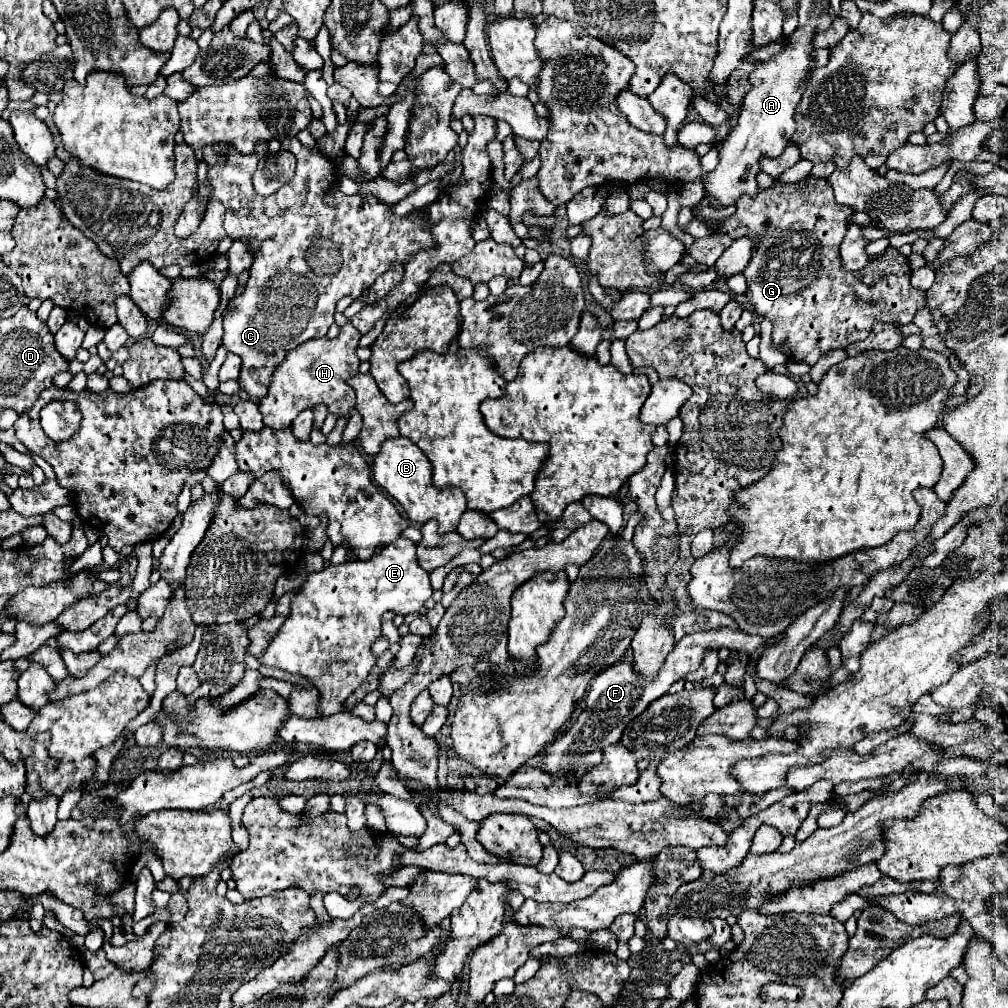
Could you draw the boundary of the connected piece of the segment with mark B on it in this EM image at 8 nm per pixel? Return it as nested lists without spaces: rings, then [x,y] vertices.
[[[404,436],[390,438],[388,442],[384,442],[382,450],[374,458],[372,472],[374,472],[374,480],[402,504],[404,512],[412,522],[424,524],[428,520],[436,520],[438,532],[442,536],[456,530],[458,520],[466,510],[466,498],[460,488],[440,490],[432,484],[432,464],[414,442],[410,442]]]

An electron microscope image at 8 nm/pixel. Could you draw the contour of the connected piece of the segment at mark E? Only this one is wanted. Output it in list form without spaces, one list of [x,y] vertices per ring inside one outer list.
[[[398,538],[396,542],[384,546],[382,552],[374,554],[370,560],[350,560],[338,566],[328,566],[304,580],[300,592],[292,600],[290,616],[270,642],[268,652],[260,656],[260,662],[264,666],[278,666],[286,672],[306,676],[322,694],[318,714],[332,716],[342,710],[346,698],[366,680],[370,668],[376,664],[376,656],[370,648],[382,636],[382,614],[386,610],[404,612],[404,616],[418,612],[428,602],[432,592],[428,572],[416,562],[416,546],[406,538]]]

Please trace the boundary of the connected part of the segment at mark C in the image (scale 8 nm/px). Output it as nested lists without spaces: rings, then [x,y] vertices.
[[[284,138],[282,148],[292,152],[298,160],[296,174],[286,186],[282,186],[268,198],[258,196],[252,186],[252,172],[256,170],[260,155],[268,153],[268,142],[257,144],[252,154],[240,154],[238,150],[232,150],[232,146],[226,148],[230,148],[226,166],[208,172],[212,184],[212,196],[218,198],[226,208],[226,220],[224,220],[226,234],[232,240],[246,242],[248,248],[252,250],[254,262],[250,268],[246,290],[240,296],[234,296],[228,308],[224,310],[224,344],[230,352],[242,358],[242,374],[240,374],[242,388],[250,396],[262,398],[272,382],[274,372],[258,372],[258,370],[262,368],[274,370],[276,366],[280,366],[280,362],[292,348],[300,346],[310,338],[326,336],[328,328],[334,324],[336,302],[342,296],[358,298],[368,284],[374,284],[374,280],[380,274],[392,268],[392,264],[388,262],[408,264],[416,252],[432,246],[432,236],[428,228],[416,226],[412,220],[408,220],[408,216],[404,218],[392,216],[390,208],[384,202],[380,202],[374,194],[346,196],[338,188],[338,178],[334,175],[334,162],[328,156],[324,156],[318,146],[308,148],[302,146],[298,138]]]

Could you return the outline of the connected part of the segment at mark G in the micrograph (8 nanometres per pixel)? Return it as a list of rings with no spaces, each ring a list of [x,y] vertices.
[[[808,176],[800,182],[794,182],[794,184],[788,184],[788,182],[782,182],[782,180],[774,180],[774,184],[770,188],[760,188],[754,196],[748,196],[748,194],[742,194],[738,200],[736,200],[736,212],[726,218],[724,222],[718,224],[718,230],[728,234],[730,238],[752,238],[756,242],[756,248],[752,252],[752,258],[748,262],[748,266],[744,268],[744,276],[746,276],[746,282],[748,282],[748,290],[746,290],[746,298],[750,300],[750,304],[754,306],[754,310],[758,314],[762,314],[764,318],[770,318],[772,324],[774,324],[774,332],[772,332],[772,344],[782,350],[786,354],[788,360],[794,360],[794,362],[804,362],[808,366],[812,366],[824,352],[828,350],[834,350],[834,348],[846,348],[854,342],[860,342],[864,338],[868,338],[870,330],[872,330],[872,324],[874,322],[900,322],[900,324],[908,324],[912,322],[916,310],[920,310],[924,304],[926,304],[926,292],[920,290],[920,288],[914,288],[910,284],[910,264],[908,264],[908,258],[902,256],[896,248],[888,246],[880,256],[876,256],[874,260],[870,260],[862,270],[858,272],[846,272],[842,268],[842,258],[840,258],[840,242],[848,230],[848,224],[850,224],[850,216],[854,214],[850,210],[850,206],[842,206],[834,200],[834,194],[832,194],[832,186],[828,184],[826,178],[816,178],[816,176]]]

